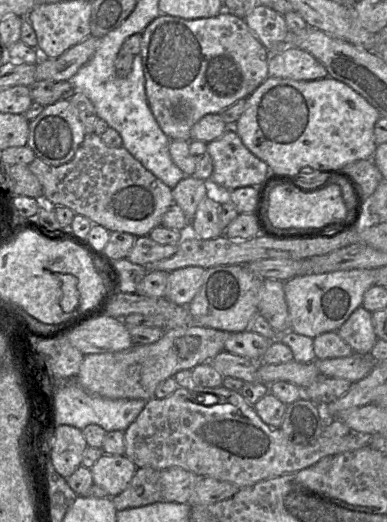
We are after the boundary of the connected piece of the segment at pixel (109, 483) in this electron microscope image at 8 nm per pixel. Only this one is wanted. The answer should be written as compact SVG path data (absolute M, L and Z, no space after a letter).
M103 454L90 468L94 484L105 489L110 497L120 494L136 473L137 466L126 455Z

